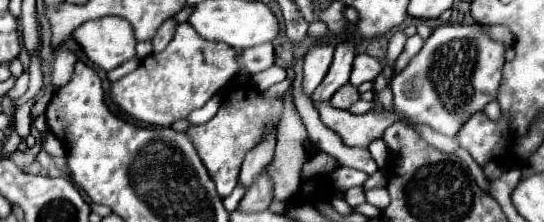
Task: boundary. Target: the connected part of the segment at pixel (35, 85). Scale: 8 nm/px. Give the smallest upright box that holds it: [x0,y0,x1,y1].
[16,45,43,106]

